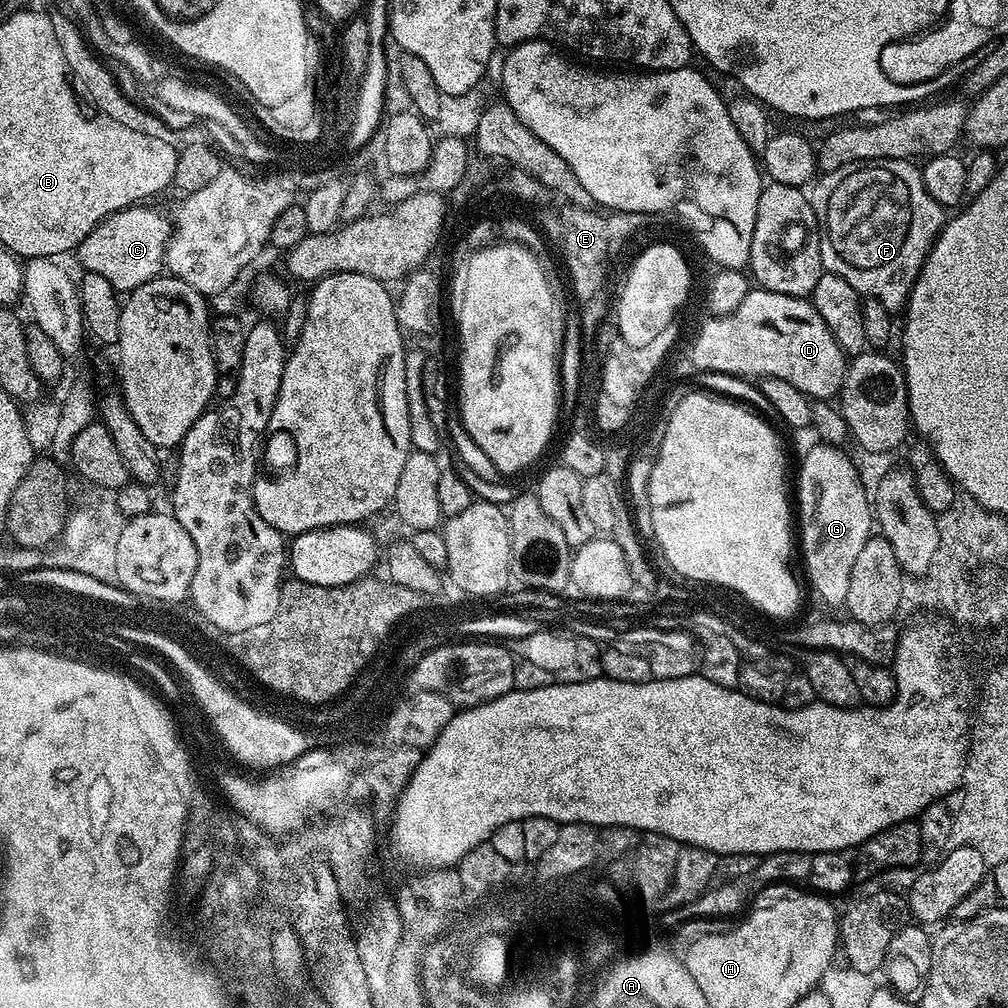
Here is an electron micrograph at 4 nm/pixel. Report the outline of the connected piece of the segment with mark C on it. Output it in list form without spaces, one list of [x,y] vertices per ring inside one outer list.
[[[152,206],[123,208],[108,216],[75,249],[79,267],[85,273],[93,272],[108,279],[110,286],[119,294],[127,294],[138,286],[150,282],[165,271],[164,252],[172,236],[173,221],[164,212]]]

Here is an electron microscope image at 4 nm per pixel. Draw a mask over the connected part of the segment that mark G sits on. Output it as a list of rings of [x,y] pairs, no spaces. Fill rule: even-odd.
[[[816,442],[816,445],[804,456],[804,461],[800,464],[800,512],[798,508],[798,548],[804,551],[804,572],[808,575],[808,580],[812,583],[812,588],[828,604],[844,604],[846,594],[850,590],[850,570],[854,570],[854,558],[858,558],[862,546],[874,535],[874,508],[870,503],[870,492],[864,489],[864,484],[860,481],[860,472],[856,469],[856,464],[847,456],[844,448],[835,448],[832,444]]]

